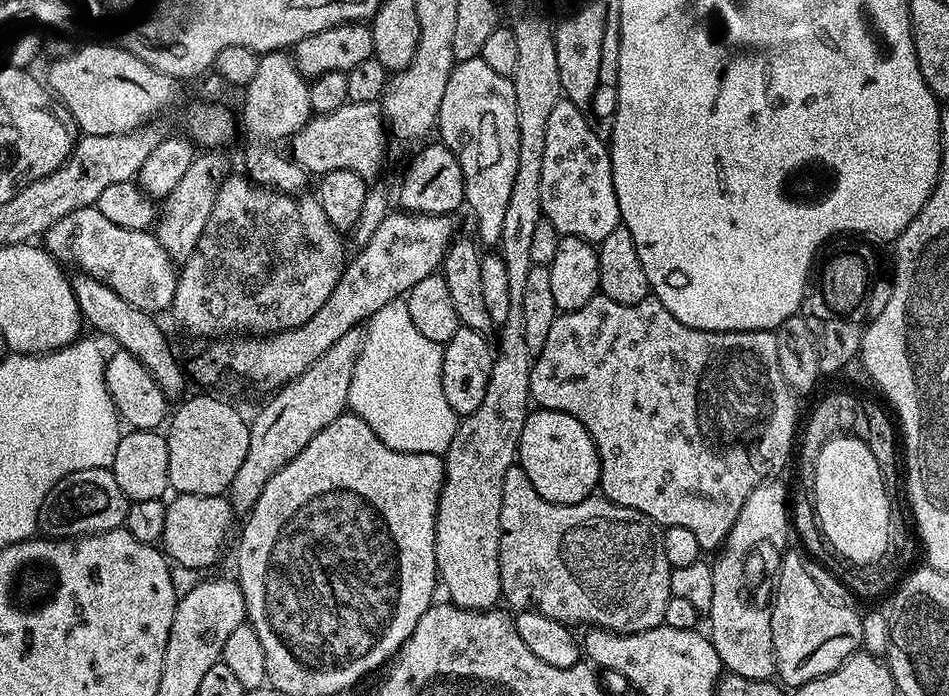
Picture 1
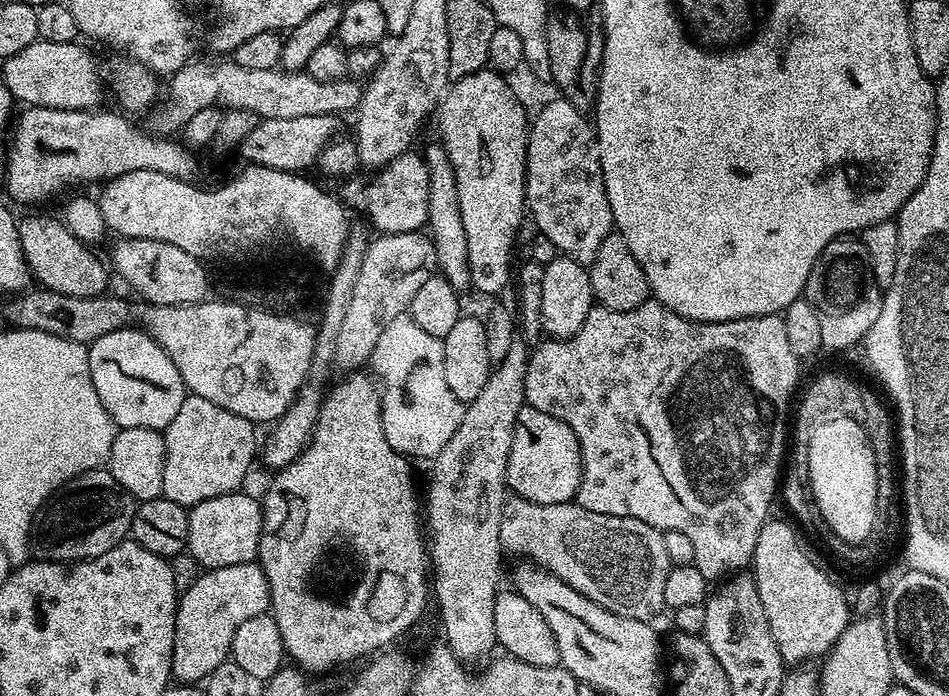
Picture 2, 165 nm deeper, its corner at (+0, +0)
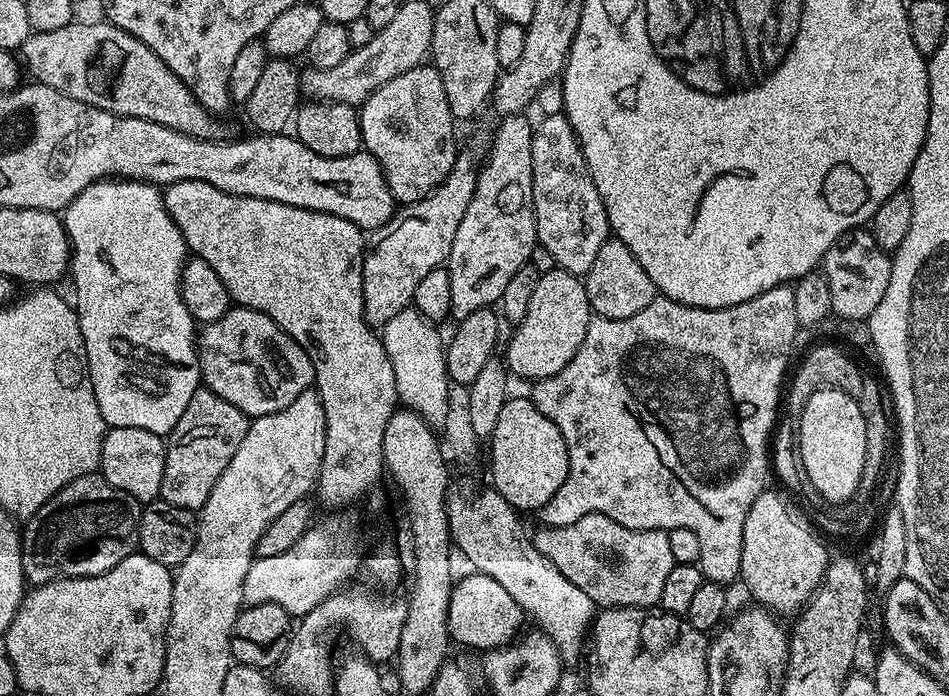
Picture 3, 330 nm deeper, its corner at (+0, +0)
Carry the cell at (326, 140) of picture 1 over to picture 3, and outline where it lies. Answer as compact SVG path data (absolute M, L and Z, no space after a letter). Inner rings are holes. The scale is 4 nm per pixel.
M103 22L94 26L82 26L70 23L62 30L33 32L32 37L19 48L18 52L23 63L27 67L28 64L32 67L32 72L36 75L33 77L39 83L65 92L70 98L78 98L78 102L86 102L95 108L113 112L115 116L146 118L150 122L170 126L170 130L178 130L199 140L220 142L229 135L227 126L220 121L223 119L206 111L196 101L191 90L168 69L166 62L162 62L162 58L158 58L158 54L150 50L150 46L138 42L138 38L134 38L126 30L115 28L113 24Z

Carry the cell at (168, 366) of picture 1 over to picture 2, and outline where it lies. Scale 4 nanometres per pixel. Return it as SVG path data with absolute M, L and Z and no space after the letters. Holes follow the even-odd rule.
M28 216L19 221L20 241L22 242L22 254L26 258L28 268L32 272L33 281L39 287L48 288L63 296L103 296L109 291L108 272L104 264L91 252L89 245L79 240L68 227L64 225L63 219L52 216Z

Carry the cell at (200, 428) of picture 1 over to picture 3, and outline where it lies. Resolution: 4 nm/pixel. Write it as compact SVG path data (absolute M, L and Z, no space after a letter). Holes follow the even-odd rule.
M200 387L190 398L178 426L166 437L166 470L162 474L162 490L159 499L170 502L170 506L182 506L198 510L210 498L214 482L222 478L222 470L230 466L234 450L246 438L250 420L238 406L230 406L226 398L218 398L208 388Z

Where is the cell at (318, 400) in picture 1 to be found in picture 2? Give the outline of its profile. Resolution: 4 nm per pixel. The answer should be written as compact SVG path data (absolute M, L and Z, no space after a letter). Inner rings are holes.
M423 231L377 235L364 255L364 265L354 286L354 298L350 298L346 318L342 318L342 330L338 330L335 367L344 368L345 373L363 369L372 359L382 330L386 330L394 318L407 313L422 282L436 271L436 251L431 235Z

